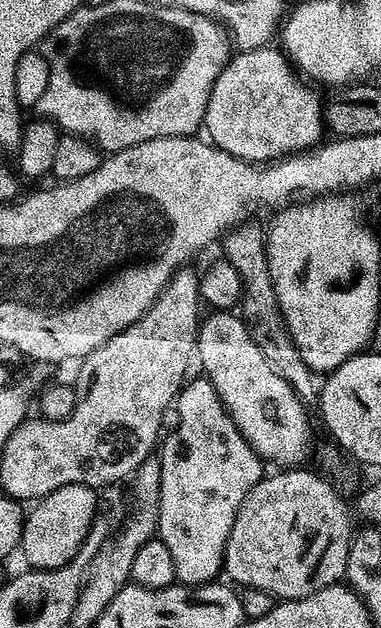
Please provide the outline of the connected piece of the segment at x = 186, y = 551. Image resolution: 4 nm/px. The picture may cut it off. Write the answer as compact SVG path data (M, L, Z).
M192 376L190 380L184 384L179 390L177 398L177 409L179 405L179 422L175 425L175 430L171 434L168 432L162 438L161 448L158 450L157 456L159 466L161 467L161 491L159 492L159 527L157 530L158 540L165 543L165 547L169 547L169 555L173 559L173 571L175 572L175 580L180 585L206 585L207 582L216 580L220 574L224 572L223 552L229 543L229 531L233 531L233 523L237 519L237 511L241 507L241 503L245 503L245 499L249 495L249 491L253 491L253 487L257 482L262 481L265 476L265 462L263 458L256 455L251 444L243 438L241 431L233 423L233 419L227 414L227 408L221 403L221 399L211 380L206 376Z

